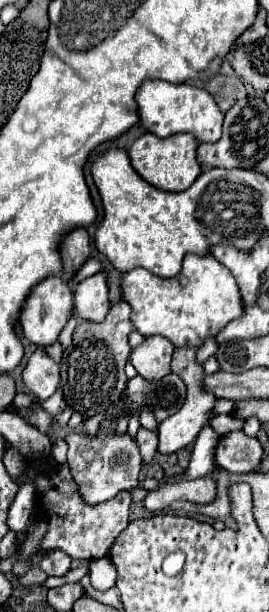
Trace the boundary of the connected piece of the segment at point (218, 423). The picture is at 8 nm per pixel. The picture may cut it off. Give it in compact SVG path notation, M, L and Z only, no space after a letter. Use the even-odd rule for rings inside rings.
M216 415L210 419L210 425L218 435L226 435L230 431L238 431L244 427L244 419L236 419L232 415Z

